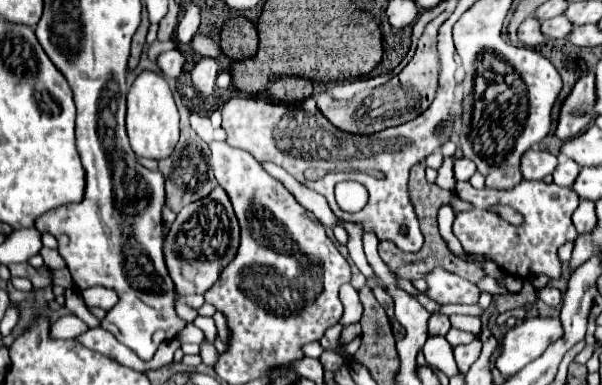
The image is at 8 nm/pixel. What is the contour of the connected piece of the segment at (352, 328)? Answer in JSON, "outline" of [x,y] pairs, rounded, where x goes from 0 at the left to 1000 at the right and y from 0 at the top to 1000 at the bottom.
{"outline":[[[588,839],[570,849],[565,891],[573,896],[588,883],[600,865],[598,839]]]}

